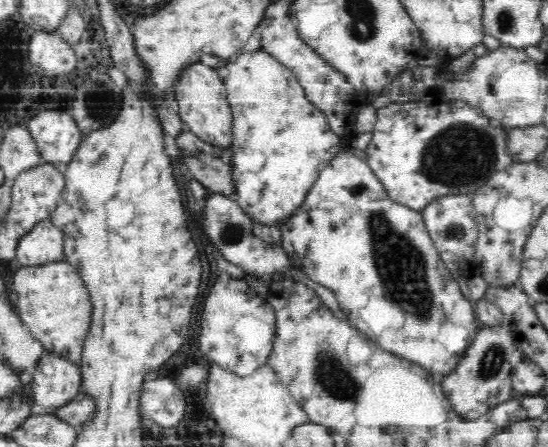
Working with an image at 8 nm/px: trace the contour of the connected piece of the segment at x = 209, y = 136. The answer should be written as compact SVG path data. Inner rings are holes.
M201 61L185 67L172 86L180 120L184 128L199 136L208 145L229 146L233 139L233 113L227 102L227 87L217 70Z

